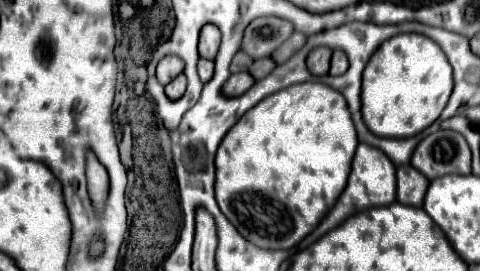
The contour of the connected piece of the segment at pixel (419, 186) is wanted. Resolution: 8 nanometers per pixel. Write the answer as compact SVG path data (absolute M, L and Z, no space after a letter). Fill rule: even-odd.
M411 164L397 168L397 202L407 206L421 206L429 180L421 176Z

